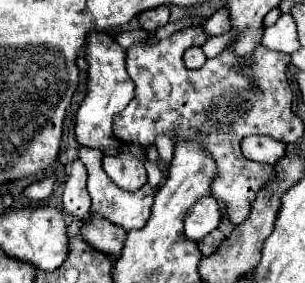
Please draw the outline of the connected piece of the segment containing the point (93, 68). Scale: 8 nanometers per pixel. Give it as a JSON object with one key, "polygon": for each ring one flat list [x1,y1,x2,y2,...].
{"polygon":[[91,31,85,39,85,61,87,61,87,95,77,111,77,123,75,123,75,137,79,145,105,149,117,145,117,139,113,139,111,123,113,117,127,107,127,103,135,95,135,83,131,83,131,77,125,71,125,49,115,43,107,33]]}

